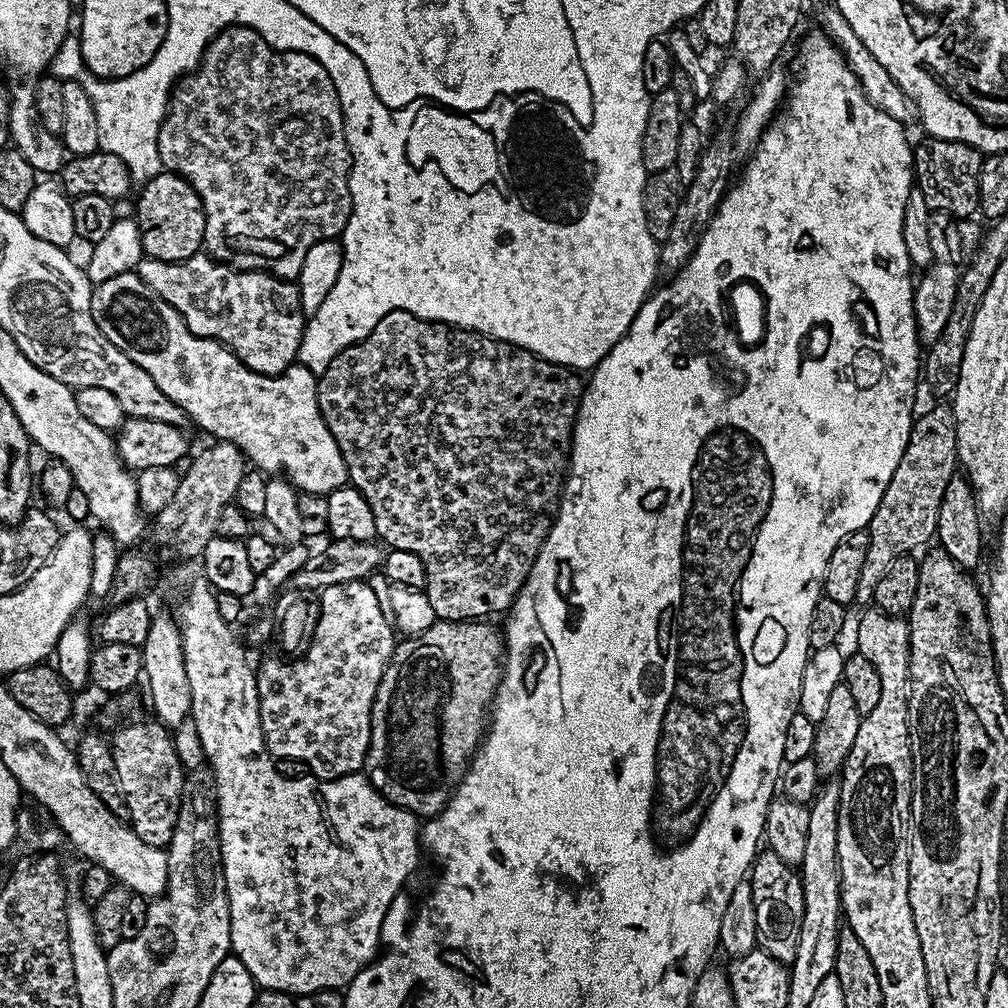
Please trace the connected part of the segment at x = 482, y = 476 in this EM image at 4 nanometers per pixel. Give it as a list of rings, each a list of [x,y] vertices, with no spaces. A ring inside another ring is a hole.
[[[391,312],[386,314],[370,330],[370,334],[364,340],[359,340],[357,344],[352,344],[346,350],[342,350],[326,366],[316,382],[316,397],[322,418],[334,434],[334,442],[338,442],[338,450],[342,450],[342,458],[346,462],[346,470],[351,487],[358,489],[366,498],[370,510],[374,514],[374,526],[376,535],[389,549],[397,548],[398,550],[410,550],[410,554],[418,554],[426,566],[426,578],[428,579],[426,591],[430,598],[430,606],[434,606],[434,614],[437,620],[479,620],[481,618],[492,618],[495,612],[500,614],[507,613],[516,601],[516,595],[522,590],[534,562],[538,558],[540,548],[544,545],[544,540],[552,528],[552,522],[556,518],[556,512],[560,508],[560,494],[564,491],[564,478],[568,471],[569,453],[566,451],[572,446],[572,427],[576,424],[576,411],[580,405],[582,395],[582,380],[579,380],[577,373],[571,368],[566,368],[562,364],[555,364],[549,360],[543,360],[540,356],[535,356],[532,352],[526,351],[525,348],[519,348],[517,344],[507,344],[505,340],[494,340],[491,336],[481,336],[480,333],[471,331],[466,328],[451,328],[447,324],[435,324],[432,320],[423,320],[409,312]]]

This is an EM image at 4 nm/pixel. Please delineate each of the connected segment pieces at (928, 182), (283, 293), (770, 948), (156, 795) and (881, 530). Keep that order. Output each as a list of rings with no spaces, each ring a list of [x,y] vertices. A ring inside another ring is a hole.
[[[933,136],[915,145],[912,154],[914,184],[926,198],[926,206],[933,212],[945,212],[953,218],[972,218],[980,211],[978,178],[984,165],[984,156],[966,142],[939,140]]]
[[[197,254],[182,262],[144,258],[135,265],[134,271],[150,290],[154,290],[154,294],[178,310],[192,333],[224,344],[250,371],[263,376],[281,376],[289,366],[297,363],[306,317],[300,305],[299,287],[293,281],[282,280],[271,272],[241,272],[207,254]]]
[[[764,850],[752,861],[750,883],[754,894],[754,910],[758,918],[756,943],[766,954],[777,958],[791,958],[798,950],[798,938],[802,934],[802,882],[799,871],[793,865],[782,862],[778,854]]]
[[[136,720],[120,728],[111,737],[114,766],[118,766],[118,778],[122,781],[122,794],[126,794],[130,827],[155,848],[167,849],[174,838],[179,820],[180,800],[184,797],[186,769],[176,753],[173,733],[159,720]]]
[[[951,407],[932,408],[921,416],[919,413],[912,421],[902,462],[898,462],[898,470],[894,470],[894,478],[890,478],[890,486],[886,486],[886,494],[882,494],[882,502],[878,502],[878,510],[874,510],[874,518],[866,529],[868,549],[858,578],[857,605],[871,605],[874,589],[887,568],[898,558],[915,553],[915,548],[935,537],[938,506],[942,506],[946,486],[957,472],[956,419]]]

